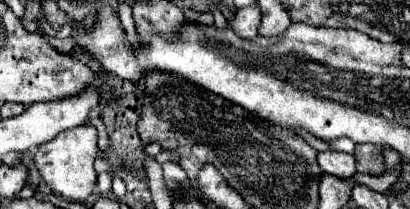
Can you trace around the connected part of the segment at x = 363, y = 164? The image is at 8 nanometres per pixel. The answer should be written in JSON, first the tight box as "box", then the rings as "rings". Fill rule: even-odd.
{"box":[356,144,386,176],"rings":[[[368,144],[358,146],[358,166],[356,166],[356,170],[362,172],[362,170],[372,170],[372,168],[374,168],[372,176],[380,176],[380,174],[386,172],[382,154],[374,146],[368,146]]]}

